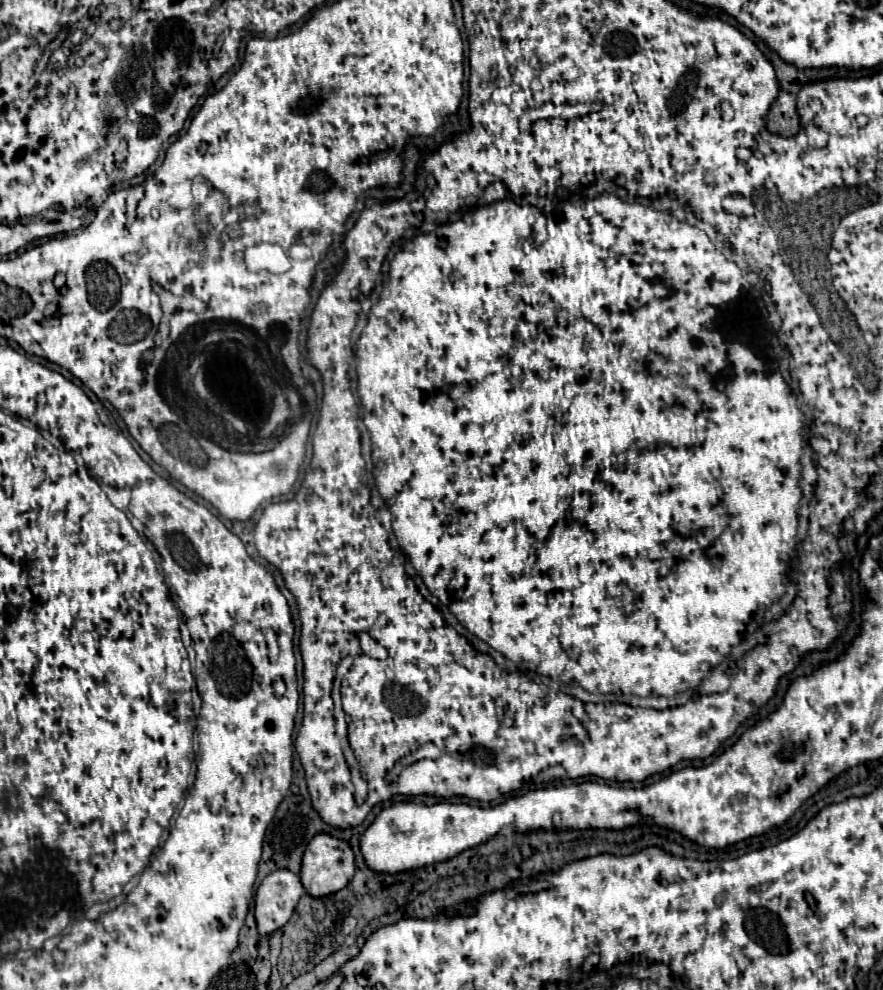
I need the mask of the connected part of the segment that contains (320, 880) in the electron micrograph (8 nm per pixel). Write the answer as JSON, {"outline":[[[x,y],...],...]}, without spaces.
{"outline":[[[316,834],[304,852],[300,880],[308,894],[326,896],[326,894],[342,890],[348,884],[348,880],[354,876],[354,870],[356,870],[354,868],[354,852],[346,840],[334,838],[330,834]]]}

